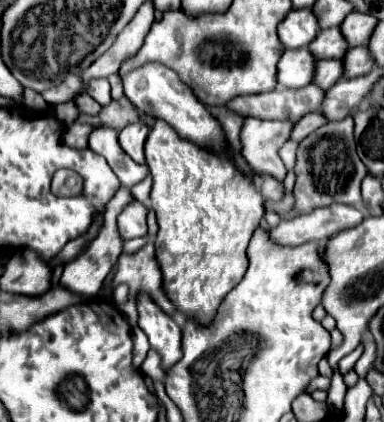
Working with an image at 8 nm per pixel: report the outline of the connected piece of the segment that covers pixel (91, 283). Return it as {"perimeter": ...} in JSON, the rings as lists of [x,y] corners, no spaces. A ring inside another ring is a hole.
{"perimeter":[[[120,187],[120,189],[116,191],[116,195],[106,203],[104,225],[102,225],[98,237],[88,245],[88,249],[86,249],[78,259],[70,261],[70,263],[64,267],[64,273],[62,273],[62,277],[60,277],[60,283],[62,283],[64,289],[68,289],[68,291],[80,295],[84,301],[92,301],[92,299],[96,299],[96,297],[100,295],[104,277],[110,273],[110,269],[116,265],[116,261],[118,261],[118,257],[120,257],[120,253],[122,253],[122,243],[124,243],[124,241],[120,239],[118,229],[116,229],[116,217],[118,217],[120,211],[122,211],[126,205],[130,205],[130,203],[134,203],[134,197],[132,197],[132,193],[130,193],[128,189],[124,189],[124,187]]]}

